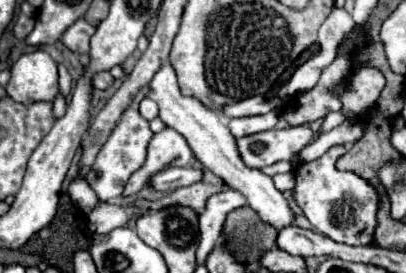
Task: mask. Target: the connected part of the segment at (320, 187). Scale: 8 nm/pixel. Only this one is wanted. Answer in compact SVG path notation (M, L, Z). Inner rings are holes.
M343 146L329 148L321 158L301 164L297 168L297 188L295 200L305 212L307 220L325 236L335 242L365 246L373 242L375 232L375 212L379 208L379 198L375 188L353 172L339 172L335 168L337 158L345 154Z

